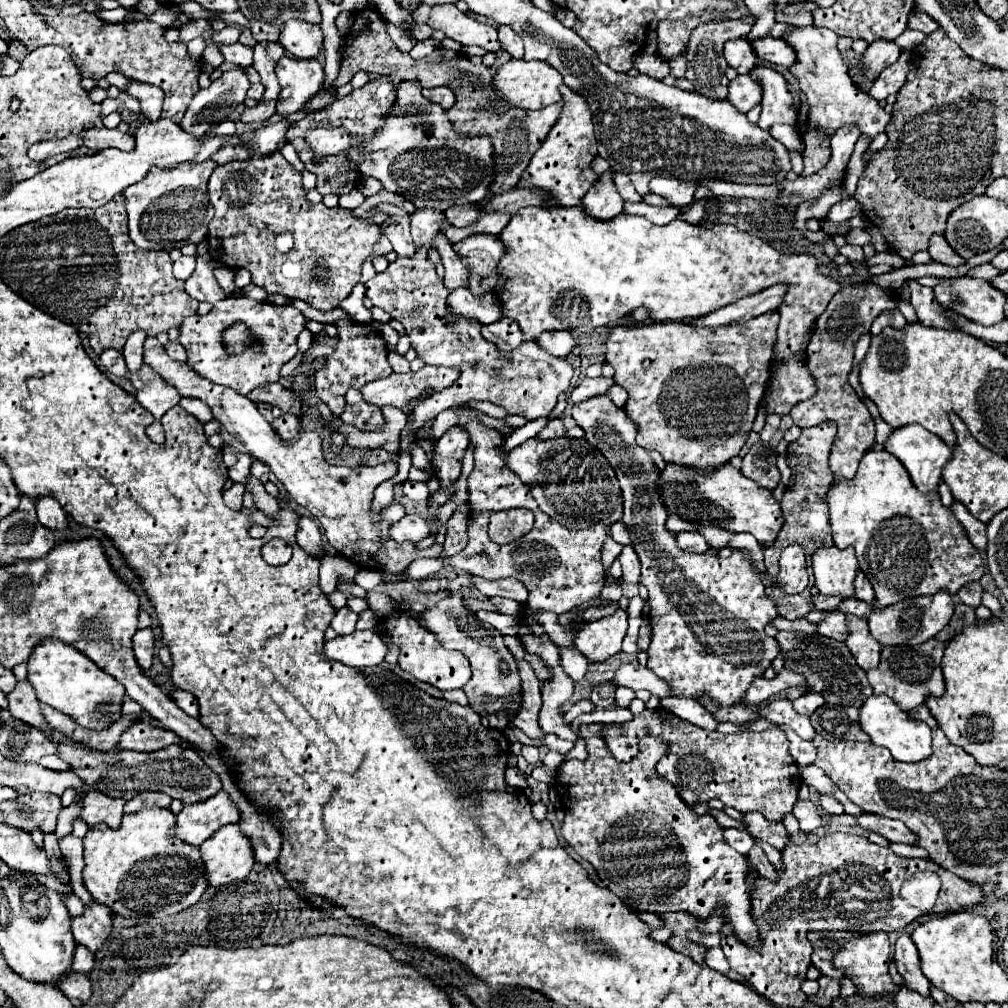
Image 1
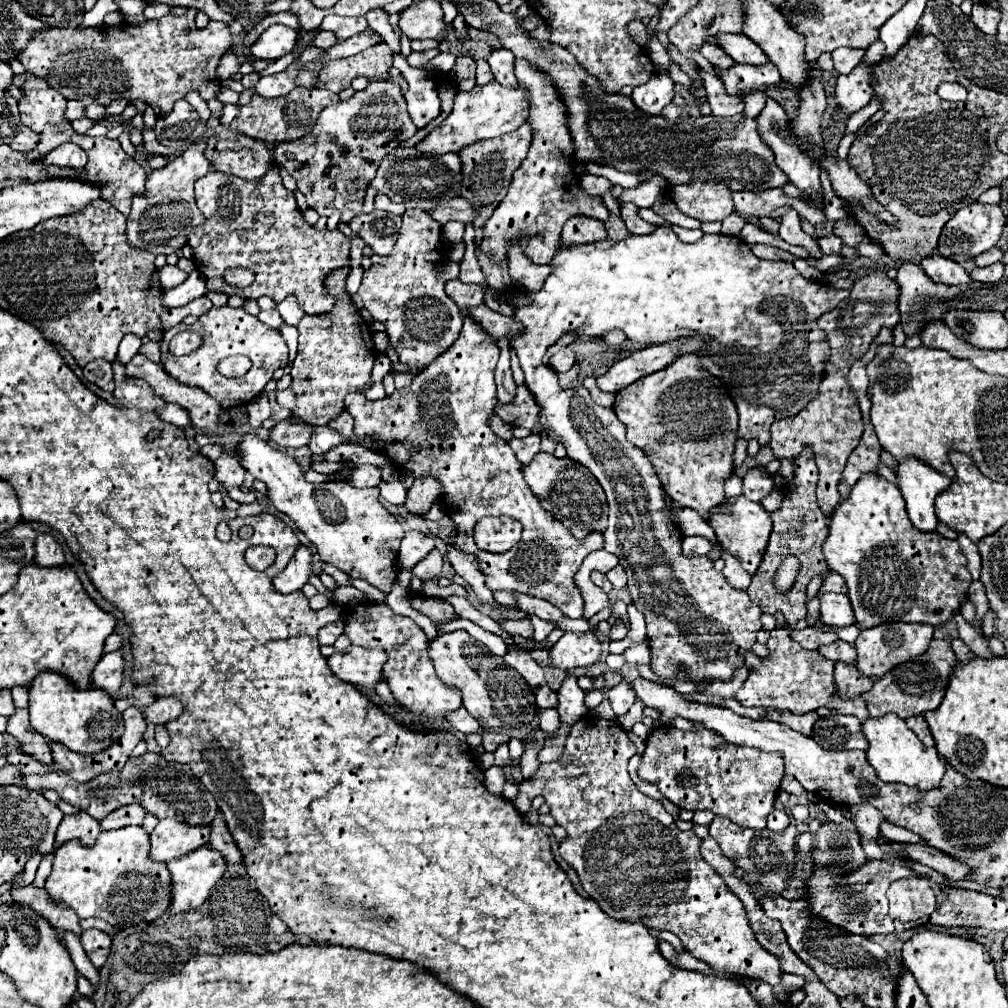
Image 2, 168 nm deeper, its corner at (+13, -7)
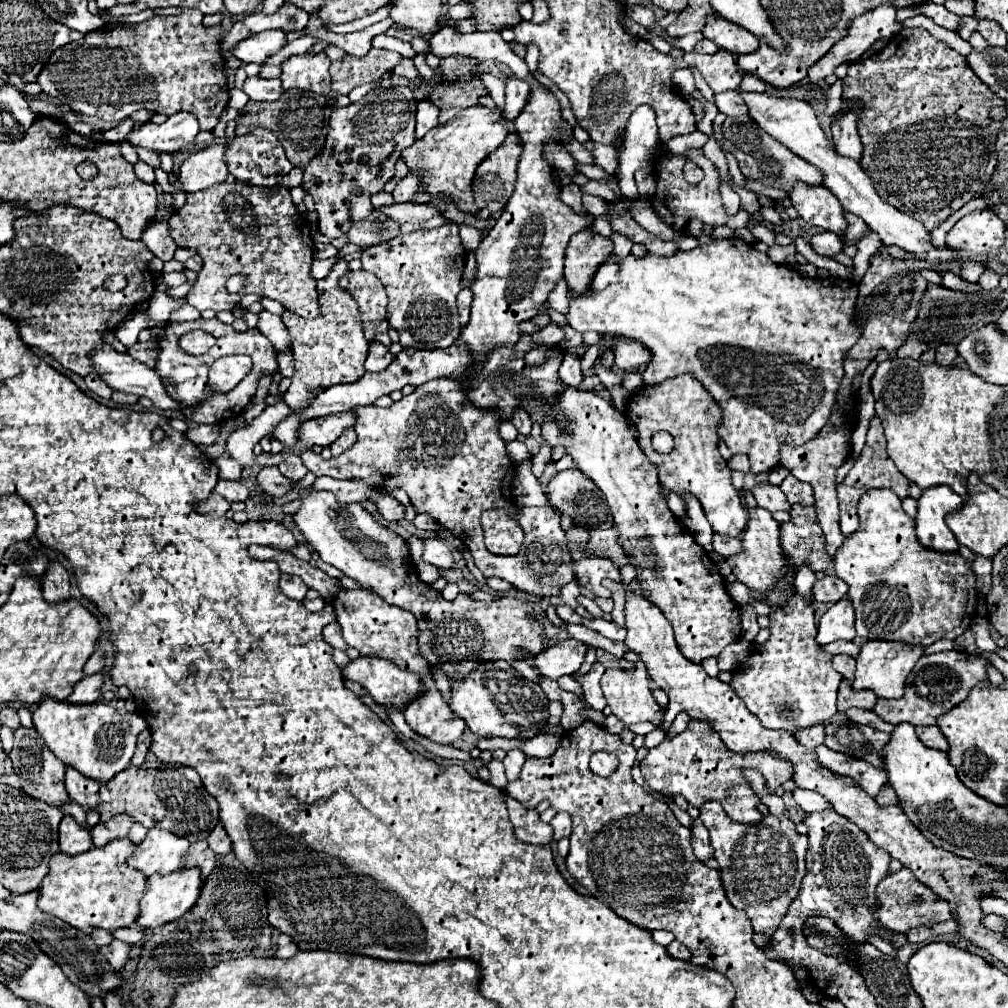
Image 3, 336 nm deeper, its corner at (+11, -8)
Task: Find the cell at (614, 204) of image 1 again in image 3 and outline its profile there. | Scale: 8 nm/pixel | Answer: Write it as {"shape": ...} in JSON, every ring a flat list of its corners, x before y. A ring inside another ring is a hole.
{"shape":[[592,230,576,232,570,238,564,260,564,278,568,282,568,290,574,294,586,294,590,290,590,278,594,270,612,254,612,240,594,234]]}

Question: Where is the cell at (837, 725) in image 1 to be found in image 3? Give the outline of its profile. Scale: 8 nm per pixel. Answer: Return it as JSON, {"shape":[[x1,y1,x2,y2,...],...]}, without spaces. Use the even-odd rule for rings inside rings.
{"shape":[[844,716,844,722,832,722,826,726,824,744,836,752,860,758,876,768,886,768,882,750,890,742,890,734,878,732,870,726,856,724]]}

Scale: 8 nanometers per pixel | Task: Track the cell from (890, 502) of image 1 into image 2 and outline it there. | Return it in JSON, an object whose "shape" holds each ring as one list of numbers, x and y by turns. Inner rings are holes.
{"shape":[[864,473,852,487,852,493,840,501,834,509,828,537,822,545,828,569,840,573,848,585,848,597,856,613,860,629,868,629,886,621,908,621,908,623,930,623,938,627,952,619,952,613,960,607,972,577,966,569,966,557,962,555,956,539,946,539,938,531,924,533,916,529,904,509,904,499,898,487,886,481,878,473]]}

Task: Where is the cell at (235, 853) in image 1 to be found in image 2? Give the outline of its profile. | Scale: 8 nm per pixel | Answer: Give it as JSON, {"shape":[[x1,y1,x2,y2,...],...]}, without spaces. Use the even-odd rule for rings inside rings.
{"shape":[[202,845,200,849,188,853,186,857,180,857,176,861,168,863,168,869,172,873,172,903,168,913,180,913,180,911,190,911,198,909,208,893,214,889,214,885,220,881,220,877,226,871,226,859,220,851,212,849,210,845]]}

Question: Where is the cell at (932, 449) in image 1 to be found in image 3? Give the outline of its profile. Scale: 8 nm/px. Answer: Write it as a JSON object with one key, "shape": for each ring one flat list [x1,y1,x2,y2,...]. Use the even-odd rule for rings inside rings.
{"shape":[[948,486,926,488,918,500,918,516,916,516,916,534,922,546,938,552,958,552,960,544,950,532,946,524,946,514,960,510,964,500,948,490]]}

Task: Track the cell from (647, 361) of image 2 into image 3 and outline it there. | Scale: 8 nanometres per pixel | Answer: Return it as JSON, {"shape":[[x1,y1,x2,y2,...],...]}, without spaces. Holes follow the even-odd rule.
{"shape":[[628,372,628,374,624,374,624,388,628,392,634,392,640,386,642,386,642,374,640,372]]}

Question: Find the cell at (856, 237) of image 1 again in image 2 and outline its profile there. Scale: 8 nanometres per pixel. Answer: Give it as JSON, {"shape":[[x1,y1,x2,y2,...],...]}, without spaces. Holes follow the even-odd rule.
{"shape":[[826,235,826,237,822,237,818,241,818,245,820,245,820,249,824,253,840,253,842,247,844,247,844,243,842,243,842,239,838,235]]}

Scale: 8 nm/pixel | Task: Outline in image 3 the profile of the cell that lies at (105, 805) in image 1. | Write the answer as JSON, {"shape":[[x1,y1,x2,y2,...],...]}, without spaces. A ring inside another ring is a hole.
{"shape":[[64,816,60,822,60,852,76,856,92,848,92,836,86,828,78,826,72,816]]}

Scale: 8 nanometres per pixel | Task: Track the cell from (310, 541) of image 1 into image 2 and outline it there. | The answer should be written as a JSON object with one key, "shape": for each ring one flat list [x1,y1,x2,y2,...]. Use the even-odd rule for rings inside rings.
{"shape":[[298,545,292,561,286,565,286,569,276,575,274,587,280,593,292,593,304,587,308,583,308,577,312,573,312,551,306,545]]}

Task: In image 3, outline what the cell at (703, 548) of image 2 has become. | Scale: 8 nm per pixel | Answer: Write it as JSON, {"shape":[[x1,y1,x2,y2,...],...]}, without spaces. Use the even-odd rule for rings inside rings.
{"shape":[[714,536,714,550,722,554,724,558,740,554,742,552,742,540,740,538,728,538,728,536]]}

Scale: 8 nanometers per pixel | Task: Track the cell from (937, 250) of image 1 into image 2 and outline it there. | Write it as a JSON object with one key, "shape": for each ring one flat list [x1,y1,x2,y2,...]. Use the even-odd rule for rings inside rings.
{"shape":[[930,255,924,257,920,261,920,267,924,269,924,273,936,281,936,283,944,283,944,285,962,285,962,283,970,283,970,275,956,263,950,261,942,255]]}

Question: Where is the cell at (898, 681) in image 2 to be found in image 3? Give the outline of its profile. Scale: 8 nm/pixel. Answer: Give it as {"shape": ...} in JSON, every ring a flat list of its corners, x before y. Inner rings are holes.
{"shape":[[956,650,922,656,908,676,906,694,900,700,878,700,874,712,890,724,908,722,914,726,932,726,936,724,936,718,940,714,946,714,954,706,964,702,976,684,988,680,986,672,988,666,990,662,980,654,968,654]]}

